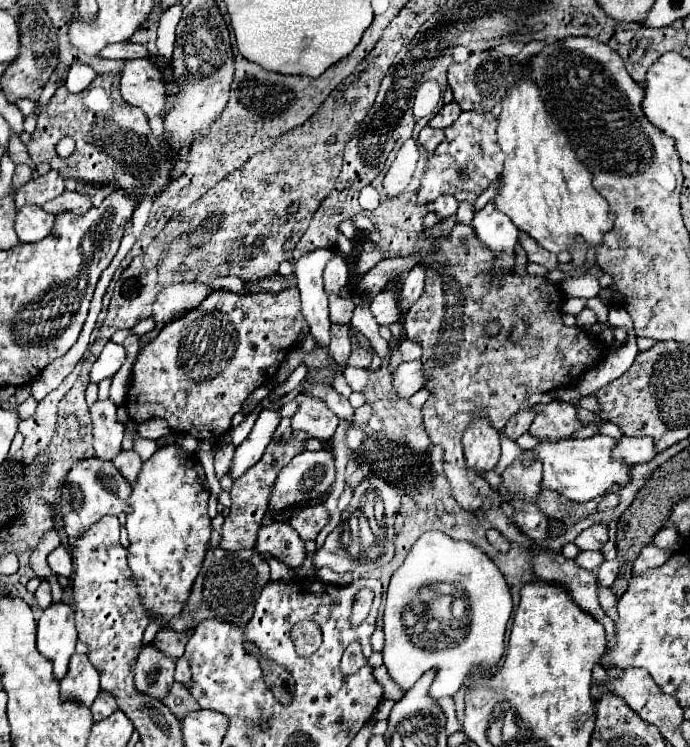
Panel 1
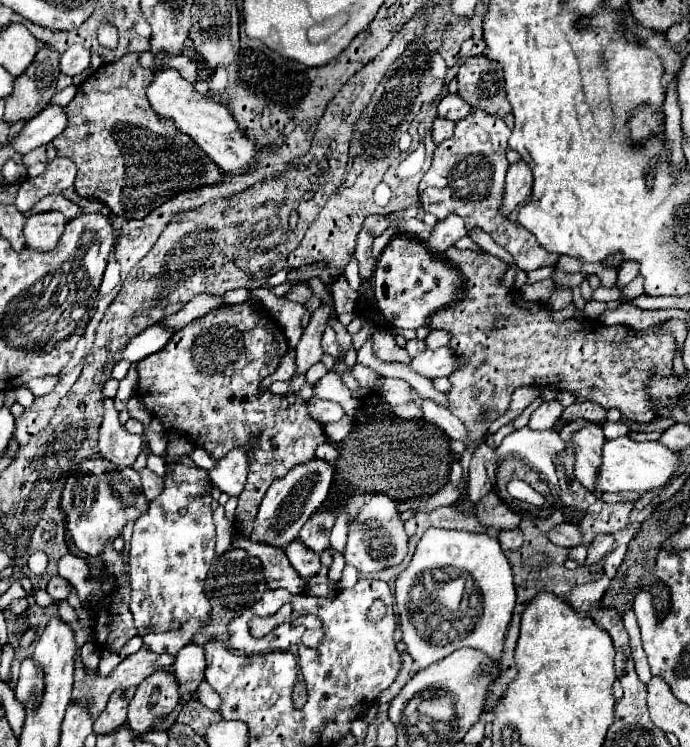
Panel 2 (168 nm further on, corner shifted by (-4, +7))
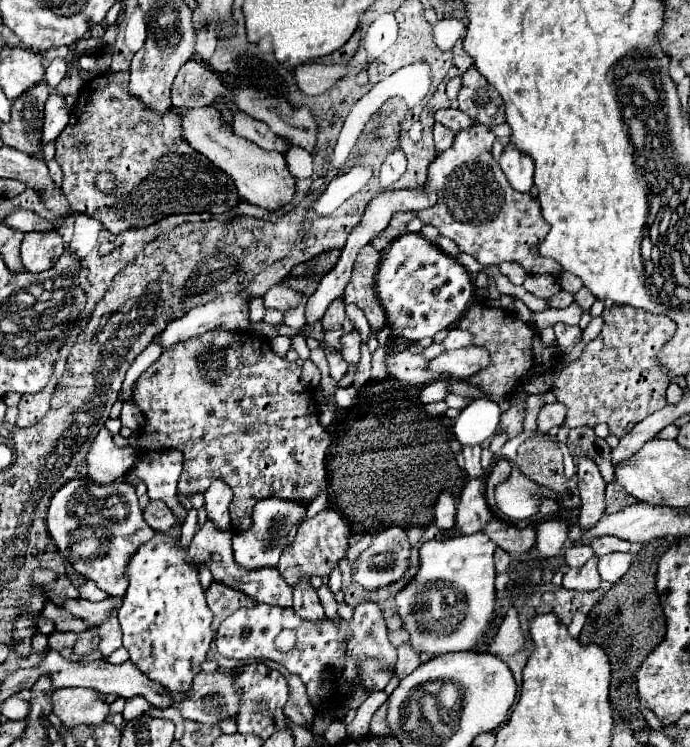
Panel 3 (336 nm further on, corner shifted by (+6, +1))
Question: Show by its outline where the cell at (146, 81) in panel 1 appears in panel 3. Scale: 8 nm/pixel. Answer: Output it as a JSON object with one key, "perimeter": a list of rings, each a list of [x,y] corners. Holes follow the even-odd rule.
{"perimeter":[[[171,106],[171,110],[181,116],[181,130],[189,146],[201,152],[213,164],[217,164],[217,168],[221,168],[235,182],[235,186],[239,188],[239,196],[243,200],[263,206],[267,210],[277,210],[279,206],[287,204],[293,198],[295,178],[287,172],[283,154],[267,152],[259,148],[255,142],[237,136],[233,132],[233,126],[223,120],[221,112],[215,106],[203,106],[203,108]]]}

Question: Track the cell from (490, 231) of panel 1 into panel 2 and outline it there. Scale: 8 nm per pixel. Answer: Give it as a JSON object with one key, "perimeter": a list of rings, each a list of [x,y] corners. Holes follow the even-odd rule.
{"perimeter":[[[517,162],[507,170],[505,180],[505,198],[503,198],[503,214],[509,214],[517,204],[523,202],[533,190],[533,174],[527,168],[527,162]]]}

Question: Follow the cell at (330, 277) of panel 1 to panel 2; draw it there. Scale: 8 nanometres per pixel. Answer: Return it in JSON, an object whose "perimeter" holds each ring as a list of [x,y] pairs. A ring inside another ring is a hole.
{"perimeter":[[[337,278],[337,282],[331,286],[333,294],[333,308],[337,320],[347,326],[355,318],[355,302],[357,302],[357,292],[353,292],[347,284],[345,278]]]}

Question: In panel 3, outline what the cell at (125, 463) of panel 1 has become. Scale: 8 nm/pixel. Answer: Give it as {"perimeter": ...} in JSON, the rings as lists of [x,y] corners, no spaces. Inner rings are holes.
{"perimeter":[[[149,502],[143,508],[143,516],[145,516],[145,522],[153,530],[169,530],[175,524],[175,516],[169,510],[169,506],[165,506],[165,504],[163,504],[163,510],[161,510],[161,508],[157,508],[157,502]]]}

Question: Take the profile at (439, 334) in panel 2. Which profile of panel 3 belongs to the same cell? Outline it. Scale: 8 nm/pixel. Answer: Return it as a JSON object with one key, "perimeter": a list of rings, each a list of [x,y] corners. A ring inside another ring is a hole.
{"perimeter":[[[451,328],[441,344],[443,344],[445,350],[469,346],[469,344],[471,344],[471,334],[469,334],[469,332],[463,332],[463,330],[457,330],[457,328]]]}

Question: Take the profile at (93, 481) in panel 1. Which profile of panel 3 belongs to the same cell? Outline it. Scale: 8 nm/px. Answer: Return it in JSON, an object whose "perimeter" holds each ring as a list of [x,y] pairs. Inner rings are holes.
{"perimeter":[[[89,478],[69,480],[51,498],[47,530],[73,568],[93,580],[109,596],[125,594],[125,564],[129,562],[129,556],[153,536],[153,528],[143,520],[135,488],[125,480],[115,480],[111,484],[97,484]]]}

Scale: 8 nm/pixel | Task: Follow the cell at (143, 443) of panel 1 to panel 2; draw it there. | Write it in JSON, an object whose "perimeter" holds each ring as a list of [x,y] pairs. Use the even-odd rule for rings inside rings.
{"perimeter":[[[150,454],[147,458],[147,467],[159,477],[166,474],[165,462],[160,456]]]}

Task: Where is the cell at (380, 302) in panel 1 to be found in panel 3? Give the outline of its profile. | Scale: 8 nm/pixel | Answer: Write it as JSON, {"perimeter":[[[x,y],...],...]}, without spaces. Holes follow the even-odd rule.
{"perimeter":[[[403,234],[395,238],[381,256],[377,278],[375,278],[375,290],[377,298],[385,310],[385,318],[389,328],[397,338],[405,340],[421,340],[421,338],[431,338],[435,332],[449,328],[459,320],[459,316],[469,308],[471,296],[473,296],[473,284],[467,274],[467,270],[457,264],[453,258],[443,254],[435,244],[429,240],[421,238],[419,234]]]}

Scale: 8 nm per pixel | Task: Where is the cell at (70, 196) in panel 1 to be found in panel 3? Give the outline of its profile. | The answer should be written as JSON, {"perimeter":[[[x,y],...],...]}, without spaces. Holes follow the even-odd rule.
{"perimeter":[[[17,210],[13,214],[7,216],[5,220],[7,226],[17,228],[21,232],[31,232],[31,230],[49,230],[53,228],[53,224],[41,216],[37,216],[37,212],[27,212],[27,210]]]}

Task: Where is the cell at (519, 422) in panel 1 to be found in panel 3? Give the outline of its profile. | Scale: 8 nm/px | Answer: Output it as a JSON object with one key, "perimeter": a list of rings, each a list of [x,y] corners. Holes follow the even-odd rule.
{"perimeter":[[[555,402],[555,404],[545,404],[537,416],[537,430],[547,434],[549,428],[561,426],[565,420],[565,406]]]}

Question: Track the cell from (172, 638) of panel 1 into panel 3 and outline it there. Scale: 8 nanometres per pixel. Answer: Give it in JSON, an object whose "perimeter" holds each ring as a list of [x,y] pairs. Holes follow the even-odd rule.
{"perimeter":[[[59,688],[53,692],[53,714],[67,730],[87,724],[97,726],[107,718],[105,702],[95,688]]]}

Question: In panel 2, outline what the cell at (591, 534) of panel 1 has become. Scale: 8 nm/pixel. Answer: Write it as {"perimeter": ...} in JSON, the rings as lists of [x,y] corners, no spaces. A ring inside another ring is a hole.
{"perimeter":[[[601,534],[597,536],[589,548],[587,548],[587,560],[585,560],[585,566],[593,566],[593,564],[599,564],[601,558],[613,550],[613,536],[611,534]]]}

